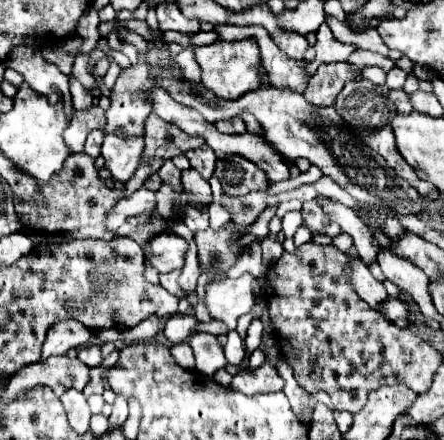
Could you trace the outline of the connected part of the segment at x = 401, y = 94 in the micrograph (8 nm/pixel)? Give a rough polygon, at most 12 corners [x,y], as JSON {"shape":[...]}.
{"shape":[[403,89],[391,91],[391,101],[401,115],[413,111]]}

